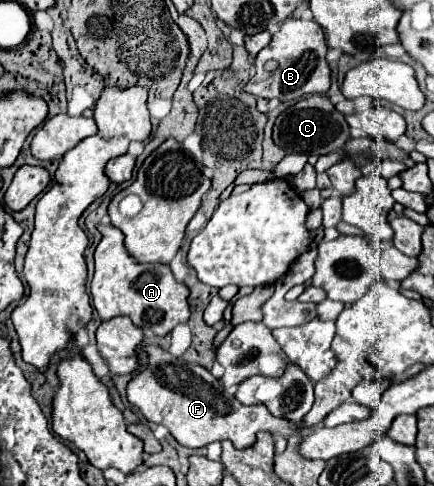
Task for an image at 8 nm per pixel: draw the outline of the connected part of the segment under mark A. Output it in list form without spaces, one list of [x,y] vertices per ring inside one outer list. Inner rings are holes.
[[[97,225],[103,235],[101,243],[95,249],[95,275],[91,283],[91,299],[95,311],[103,321],[129,315],[133,323],[141,329],[151,329],[155,335],[167,335],[179,323],[187,323],[189,319],[189,289],[185,283],[179,283],[169,265],[165,263],[137,263],[135,257],[129,255],[123,233],[113,225]]]

